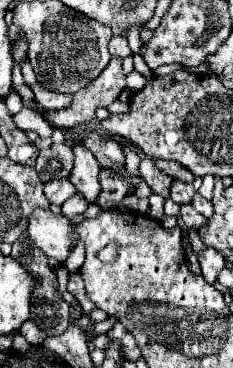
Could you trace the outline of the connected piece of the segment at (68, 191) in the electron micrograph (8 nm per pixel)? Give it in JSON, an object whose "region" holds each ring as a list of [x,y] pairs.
{"region":[[[53,179],[45,183],[45,197],[49,203],[55,203],[55,205],[63,205],[65,199],[69,199],[75,191],[77,189],[69,179]]]}

